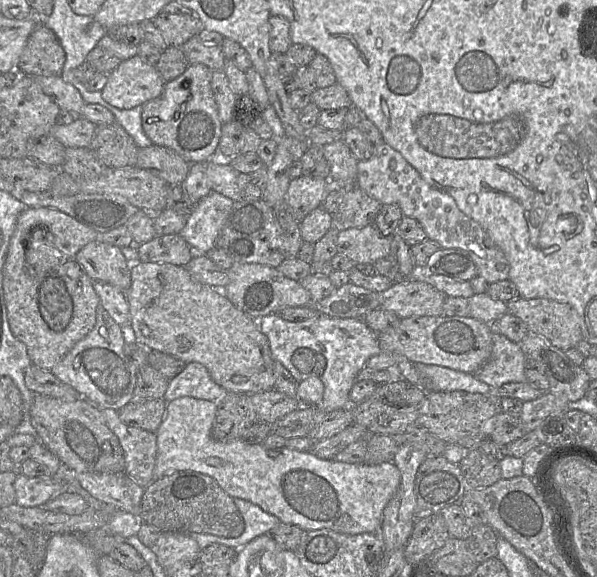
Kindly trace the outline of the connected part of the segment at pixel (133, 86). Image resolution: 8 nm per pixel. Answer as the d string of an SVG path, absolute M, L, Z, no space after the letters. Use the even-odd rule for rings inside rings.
M135 55L122 61L108 75L101 93L109 105L129 110L157 98L165 83L156 66Z

